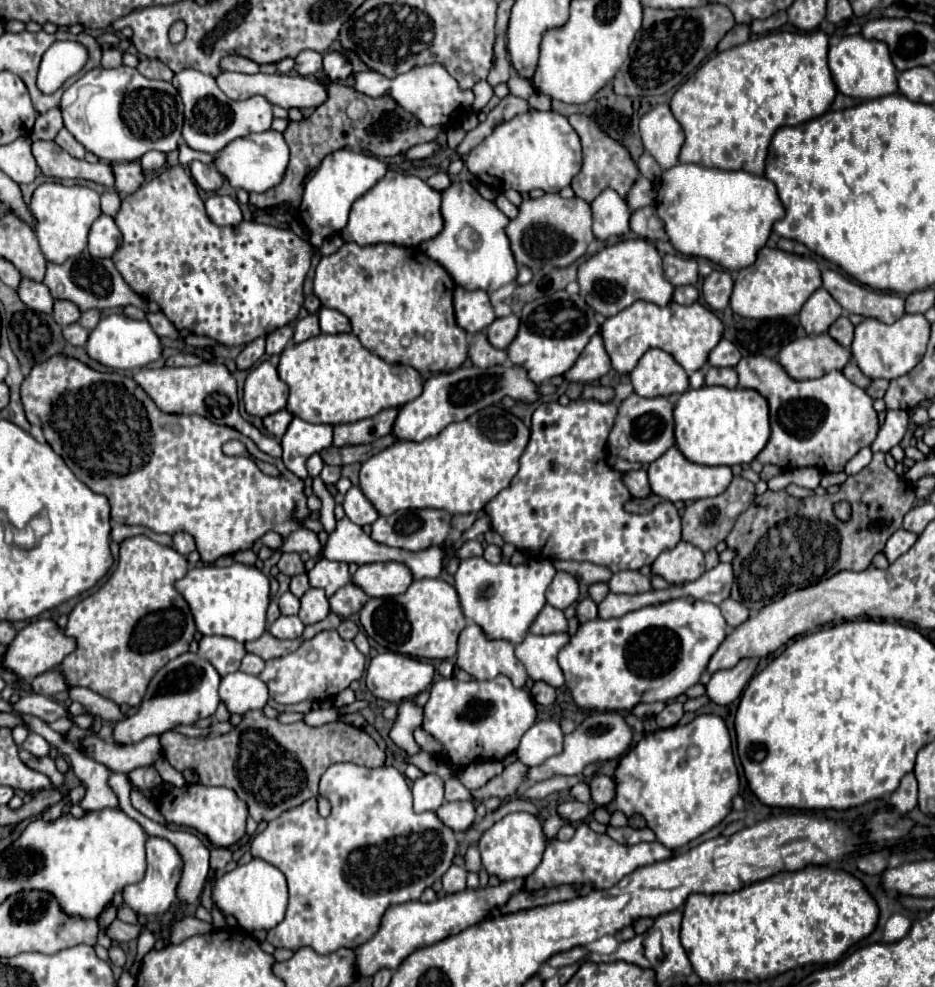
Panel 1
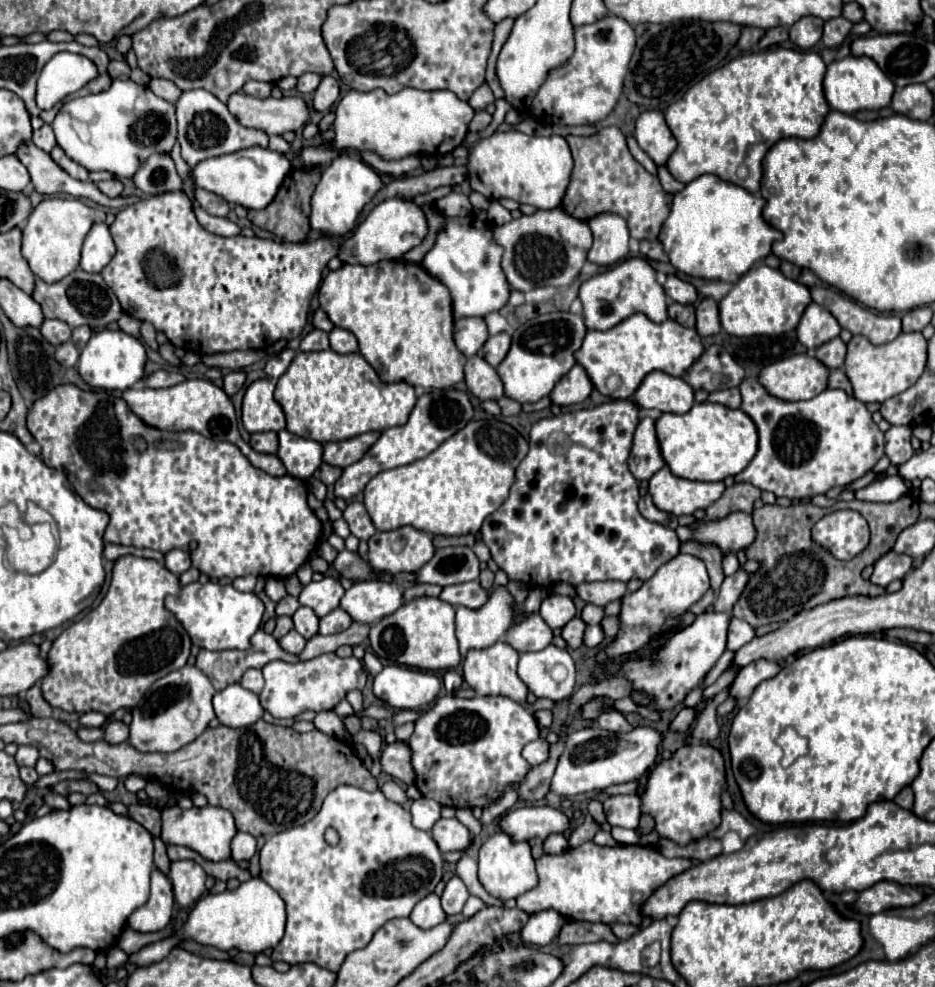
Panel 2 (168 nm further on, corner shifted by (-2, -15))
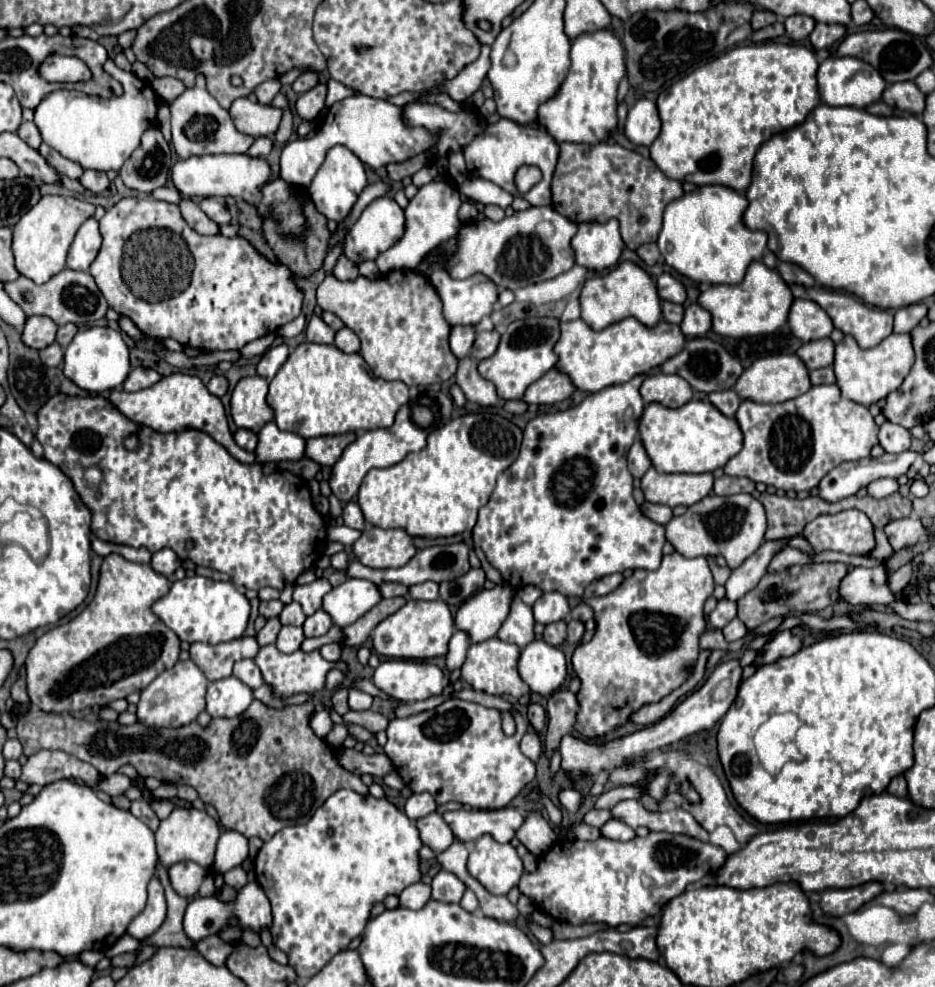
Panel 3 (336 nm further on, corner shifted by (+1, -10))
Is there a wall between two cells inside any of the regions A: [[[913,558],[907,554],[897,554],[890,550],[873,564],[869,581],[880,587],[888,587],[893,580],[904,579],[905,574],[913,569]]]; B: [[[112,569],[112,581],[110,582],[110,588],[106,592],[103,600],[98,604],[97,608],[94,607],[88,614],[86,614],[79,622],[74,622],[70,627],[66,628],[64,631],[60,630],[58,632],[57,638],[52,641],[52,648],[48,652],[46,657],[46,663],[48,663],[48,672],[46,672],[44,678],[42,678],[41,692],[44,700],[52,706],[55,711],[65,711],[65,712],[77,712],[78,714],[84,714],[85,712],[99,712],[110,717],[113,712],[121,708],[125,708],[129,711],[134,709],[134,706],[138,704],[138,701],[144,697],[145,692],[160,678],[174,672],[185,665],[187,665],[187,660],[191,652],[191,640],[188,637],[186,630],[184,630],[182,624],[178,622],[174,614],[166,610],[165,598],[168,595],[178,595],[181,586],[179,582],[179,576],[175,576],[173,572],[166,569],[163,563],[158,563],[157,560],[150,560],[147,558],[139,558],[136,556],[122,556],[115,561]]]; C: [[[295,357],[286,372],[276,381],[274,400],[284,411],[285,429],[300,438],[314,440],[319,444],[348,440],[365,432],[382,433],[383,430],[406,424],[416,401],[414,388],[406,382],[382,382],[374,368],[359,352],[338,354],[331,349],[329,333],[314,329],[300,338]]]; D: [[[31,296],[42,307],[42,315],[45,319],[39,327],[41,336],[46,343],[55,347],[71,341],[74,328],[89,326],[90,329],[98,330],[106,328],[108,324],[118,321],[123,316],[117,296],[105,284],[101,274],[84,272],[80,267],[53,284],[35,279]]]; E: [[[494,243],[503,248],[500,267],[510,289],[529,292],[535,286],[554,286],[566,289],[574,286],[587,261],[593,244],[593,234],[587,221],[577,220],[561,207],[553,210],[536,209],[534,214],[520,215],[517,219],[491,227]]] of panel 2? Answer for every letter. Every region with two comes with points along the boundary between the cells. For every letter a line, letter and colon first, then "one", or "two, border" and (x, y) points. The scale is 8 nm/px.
A: one
B: one
C: two, border (330, 349), (313, 350), (297, 350)
D: two, border (45, 319), (61, 319), (71, 329)
E: one

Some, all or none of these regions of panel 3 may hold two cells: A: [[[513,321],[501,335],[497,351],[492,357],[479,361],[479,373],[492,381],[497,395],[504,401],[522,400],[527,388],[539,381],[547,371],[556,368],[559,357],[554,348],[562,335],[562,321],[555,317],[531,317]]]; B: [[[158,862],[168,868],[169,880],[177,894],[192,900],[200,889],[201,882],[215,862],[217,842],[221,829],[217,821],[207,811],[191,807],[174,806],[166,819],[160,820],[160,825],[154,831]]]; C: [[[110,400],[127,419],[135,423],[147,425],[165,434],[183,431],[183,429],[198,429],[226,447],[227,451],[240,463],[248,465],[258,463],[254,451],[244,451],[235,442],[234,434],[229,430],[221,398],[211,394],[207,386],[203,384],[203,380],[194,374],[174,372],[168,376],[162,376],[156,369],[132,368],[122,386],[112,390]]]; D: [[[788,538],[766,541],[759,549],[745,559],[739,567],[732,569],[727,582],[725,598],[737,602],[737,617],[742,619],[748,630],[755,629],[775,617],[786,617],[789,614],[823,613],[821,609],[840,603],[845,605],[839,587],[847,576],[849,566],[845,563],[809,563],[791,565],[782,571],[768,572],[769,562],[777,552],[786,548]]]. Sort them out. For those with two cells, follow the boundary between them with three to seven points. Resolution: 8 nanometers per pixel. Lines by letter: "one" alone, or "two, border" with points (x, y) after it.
A: one
B: two, border (168, 868), (181, 860), (193, 860), (208, 870)
C: two, border (162, 376), (150, 386), (138, 390), (129, 391), (120, 387)
D: two, border (767, 572), (754, 587), (737, 601)

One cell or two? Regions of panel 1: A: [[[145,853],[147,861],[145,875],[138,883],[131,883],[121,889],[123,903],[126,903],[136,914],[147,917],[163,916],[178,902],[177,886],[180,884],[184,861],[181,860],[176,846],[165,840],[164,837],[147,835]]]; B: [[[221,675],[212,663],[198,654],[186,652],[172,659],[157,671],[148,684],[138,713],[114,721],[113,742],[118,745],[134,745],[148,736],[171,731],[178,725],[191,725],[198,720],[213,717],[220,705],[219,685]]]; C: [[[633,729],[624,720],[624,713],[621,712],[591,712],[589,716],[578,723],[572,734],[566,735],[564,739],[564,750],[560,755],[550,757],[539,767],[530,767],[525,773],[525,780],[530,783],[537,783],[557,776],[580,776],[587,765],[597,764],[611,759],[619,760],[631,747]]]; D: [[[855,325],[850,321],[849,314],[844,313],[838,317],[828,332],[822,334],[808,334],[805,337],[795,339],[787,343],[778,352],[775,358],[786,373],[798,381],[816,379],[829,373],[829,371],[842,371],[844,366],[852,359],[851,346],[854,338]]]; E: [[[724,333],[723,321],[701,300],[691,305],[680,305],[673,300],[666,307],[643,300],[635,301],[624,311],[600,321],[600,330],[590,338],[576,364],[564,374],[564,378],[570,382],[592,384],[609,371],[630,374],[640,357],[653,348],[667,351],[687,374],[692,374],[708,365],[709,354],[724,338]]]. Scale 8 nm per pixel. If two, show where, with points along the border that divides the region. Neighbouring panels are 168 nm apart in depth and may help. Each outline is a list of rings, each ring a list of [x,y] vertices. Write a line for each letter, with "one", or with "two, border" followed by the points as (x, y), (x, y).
A: one
B: one
C: one
D: two, border (826, 332), (839, 344), (850, 348)
E: two, border (600, 329), (600, 336), (603, 339), (612, 370)

